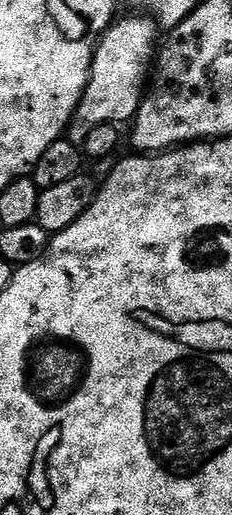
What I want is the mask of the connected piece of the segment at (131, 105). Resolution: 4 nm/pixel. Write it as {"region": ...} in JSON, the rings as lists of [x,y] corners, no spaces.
{"region":[[[121,16],[110,22],[97,42],[89,83],[75,111],[76,124],[70,125],[67,131],[68,141],[84,143],[87,132],[99,124],[129,124],[137,117],[137,109],[141,107],[147,93],[151,67],[159,50],[159,27],[149,16],[125,17]]]}

